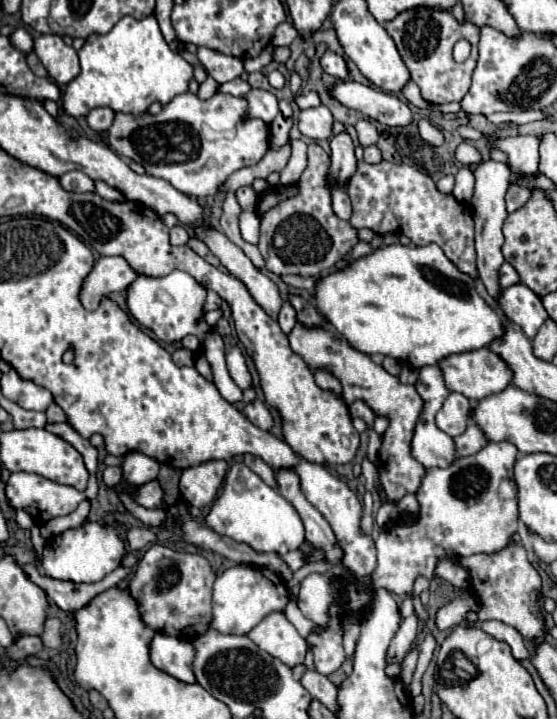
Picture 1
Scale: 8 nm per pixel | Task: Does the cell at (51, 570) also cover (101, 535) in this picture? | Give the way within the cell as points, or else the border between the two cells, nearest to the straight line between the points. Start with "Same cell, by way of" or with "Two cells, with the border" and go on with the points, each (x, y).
Same cell, by way of (78, 558)

